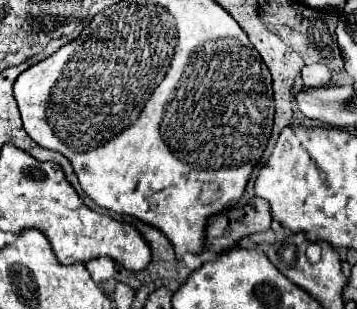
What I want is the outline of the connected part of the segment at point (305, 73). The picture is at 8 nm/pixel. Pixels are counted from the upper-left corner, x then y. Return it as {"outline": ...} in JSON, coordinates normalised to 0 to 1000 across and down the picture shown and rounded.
{"outline":[[[877,204],[877,210],[860,210],[849,230],[843,230],[843,249],[849,249],[849,269],[854,282],[916,282],[927,269],[927,230],[899,210],[899,204]]]}

